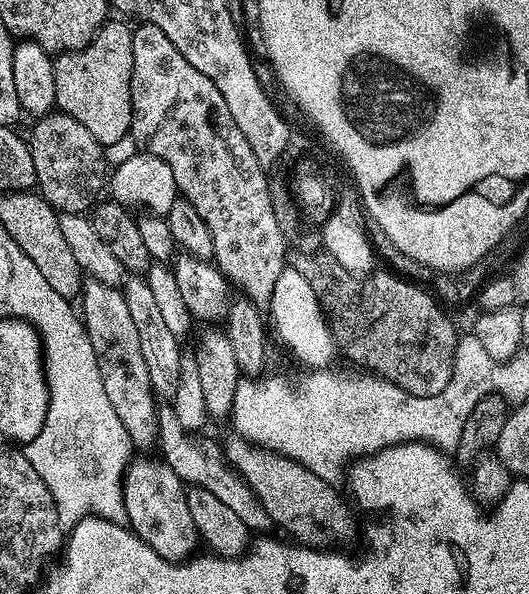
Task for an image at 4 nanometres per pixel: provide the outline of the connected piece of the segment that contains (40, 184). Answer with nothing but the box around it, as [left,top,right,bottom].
[28,110,108,216]

